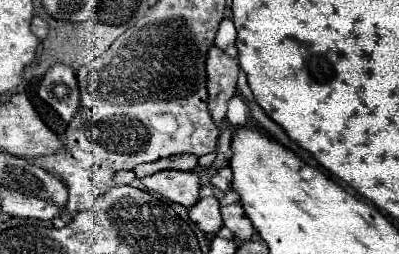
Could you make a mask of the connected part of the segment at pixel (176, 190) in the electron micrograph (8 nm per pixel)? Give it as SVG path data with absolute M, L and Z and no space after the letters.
M164 170L142 178L142 184L186 208L192 208L200 200L200 178L196 172Z

